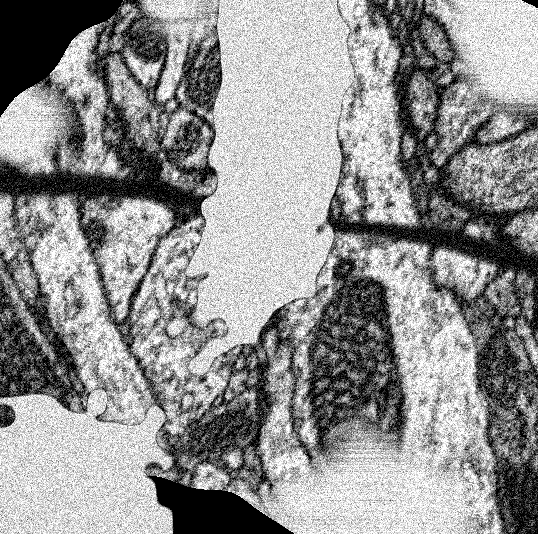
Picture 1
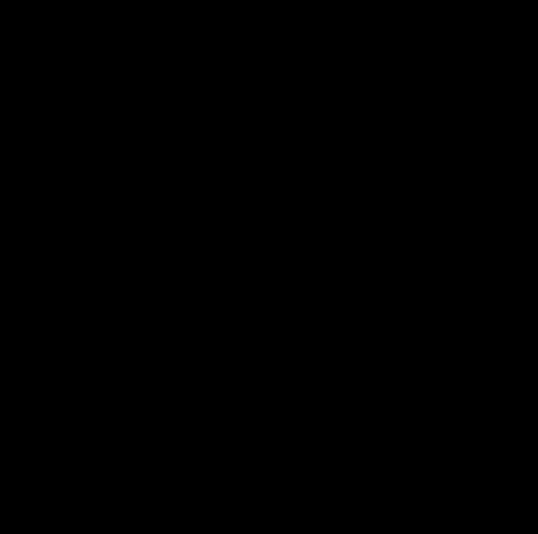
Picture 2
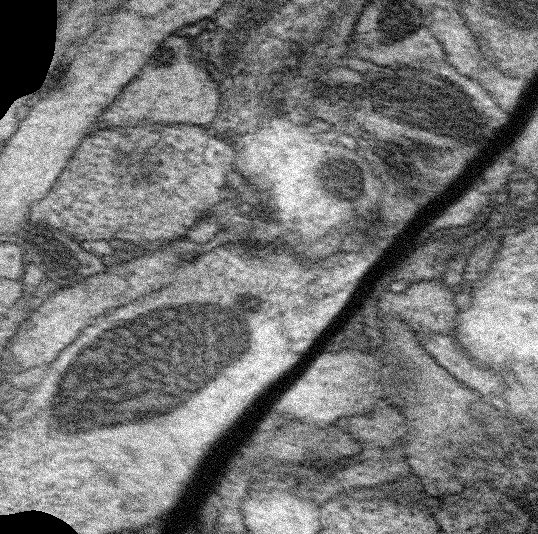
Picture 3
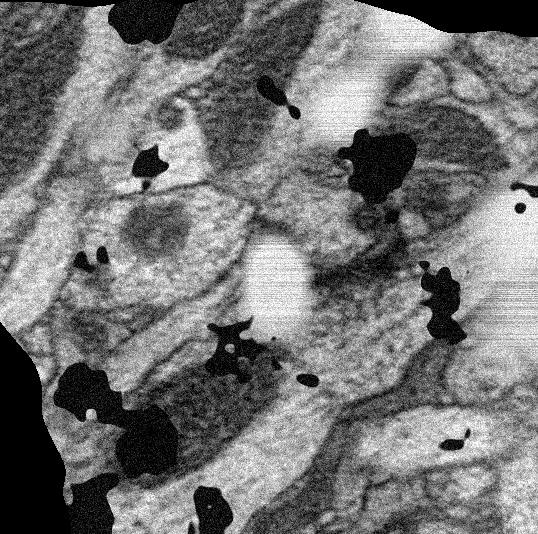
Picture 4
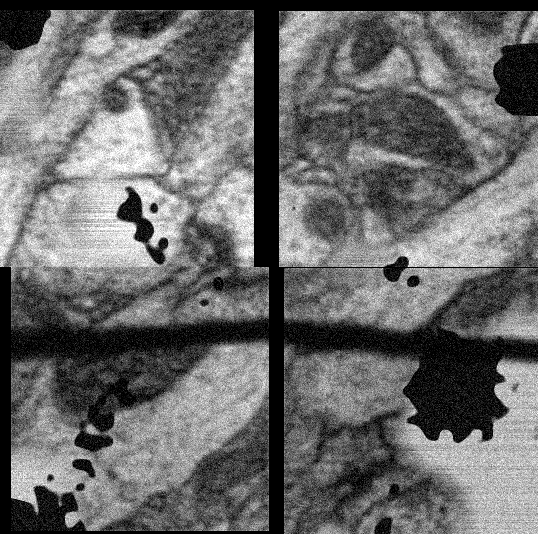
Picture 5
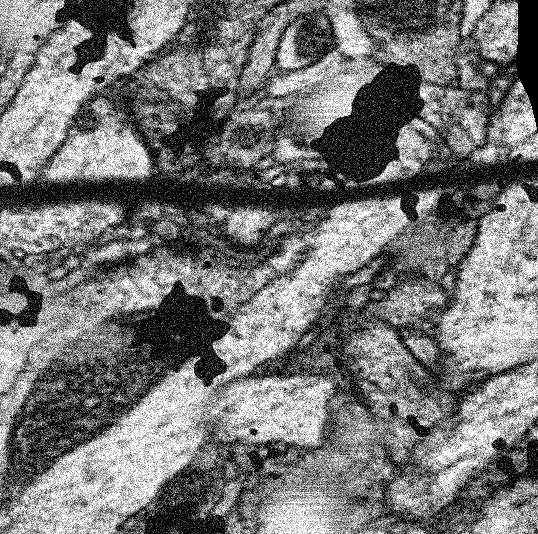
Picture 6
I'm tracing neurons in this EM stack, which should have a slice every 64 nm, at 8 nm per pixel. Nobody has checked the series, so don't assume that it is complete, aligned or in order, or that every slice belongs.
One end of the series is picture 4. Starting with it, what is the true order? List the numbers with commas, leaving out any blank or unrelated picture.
4, 5, 3, 1, 6

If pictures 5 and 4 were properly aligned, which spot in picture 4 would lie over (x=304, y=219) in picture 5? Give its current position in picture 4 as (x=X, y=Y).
(x=341, y=217)

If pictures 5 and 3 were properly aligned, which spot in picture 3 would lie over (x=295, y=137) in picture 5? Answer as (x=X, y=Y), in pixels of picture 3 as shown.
(x=314, y=101)

